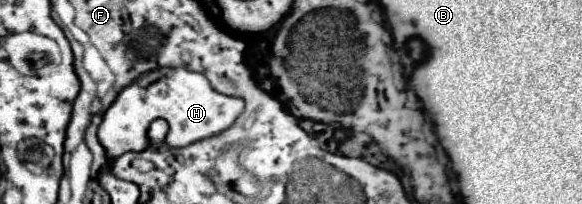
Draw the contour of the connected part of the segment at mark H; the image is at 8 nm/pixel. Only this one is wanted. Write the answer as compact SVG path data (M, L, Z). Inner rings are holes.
M165 68L165 74L155 82L152 82L152 74L159 72L153 70L141 75L121 92L121 96L117 96L117 100L103 116L97 136L103 136L103 132L111 132L111 140L119 144L119 154L127 150L149 148L147 128L151 120L159 116L169 124L165 142L171 148L181 148L197 140L221 134L223 130L231 128L231 124L235 124L235 120L243 114L245 108L243 98L219 94L213 90L208 79L201 73L189 72L185 68Z

